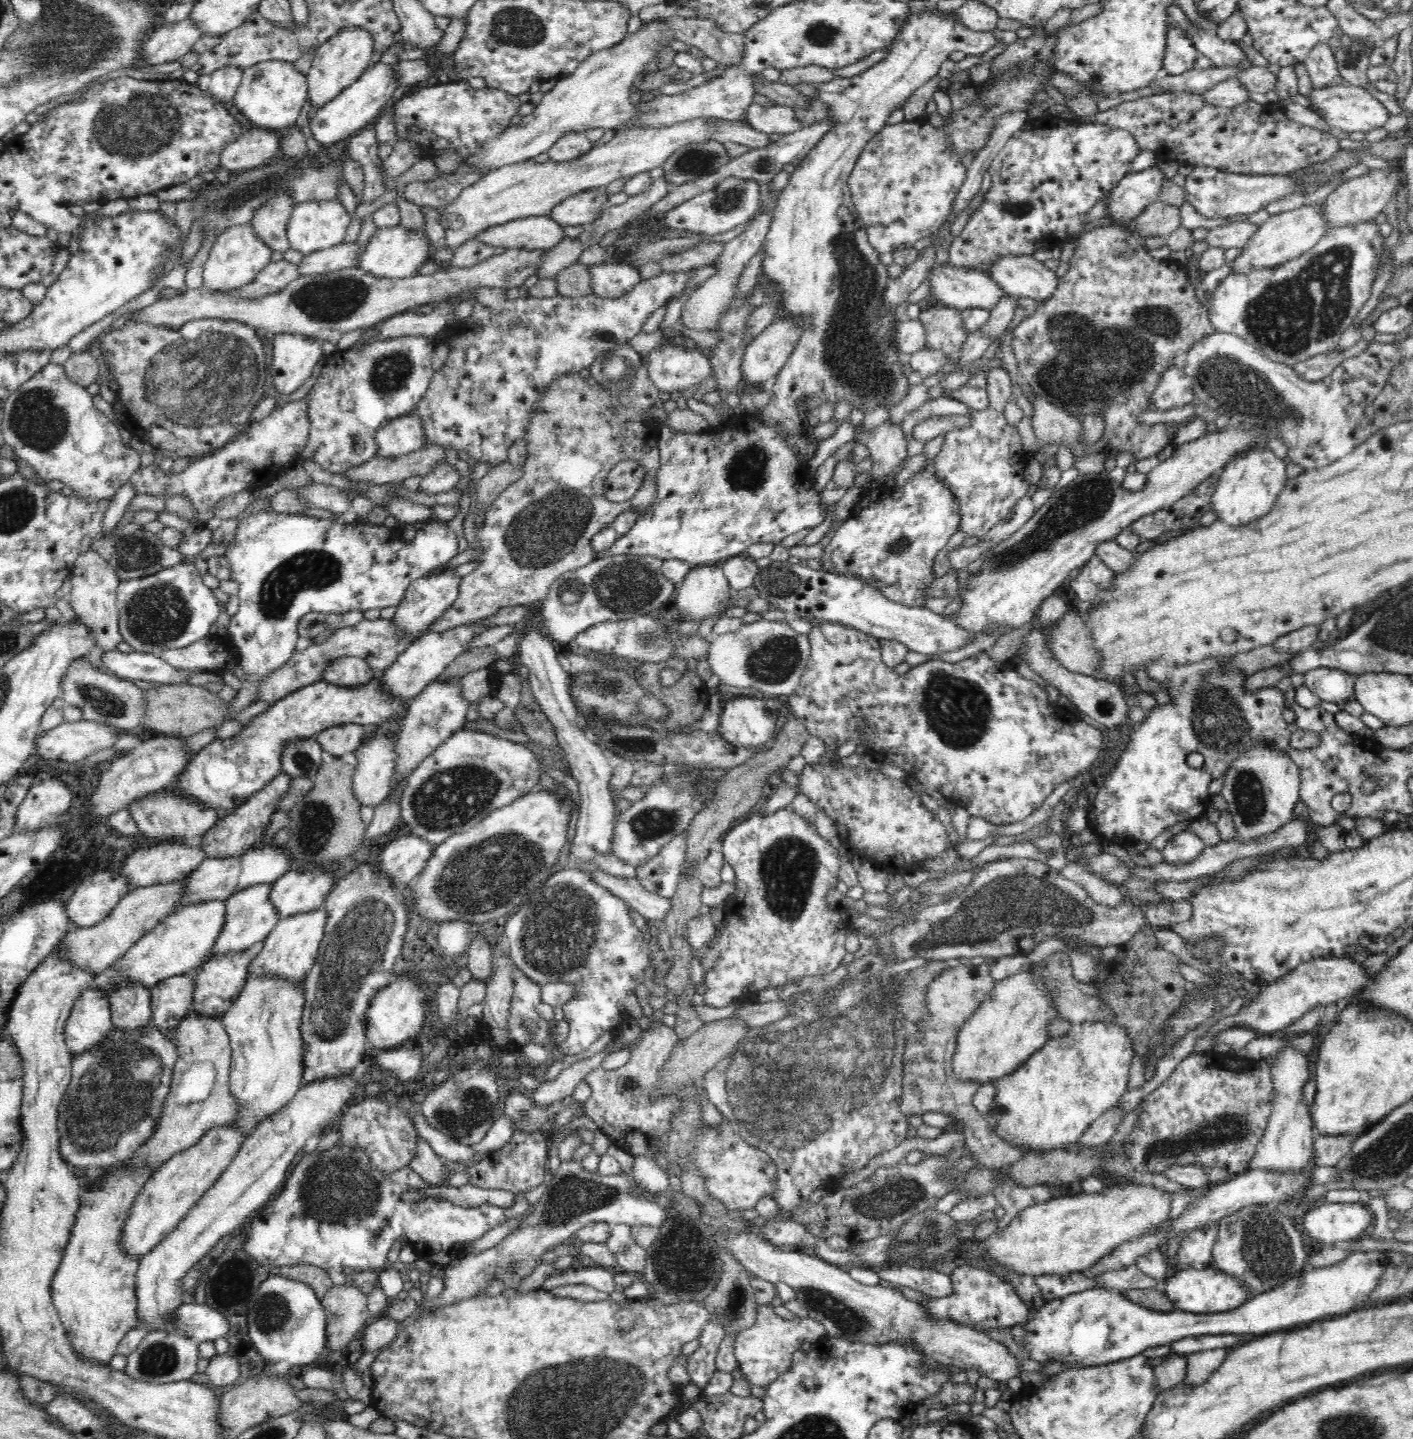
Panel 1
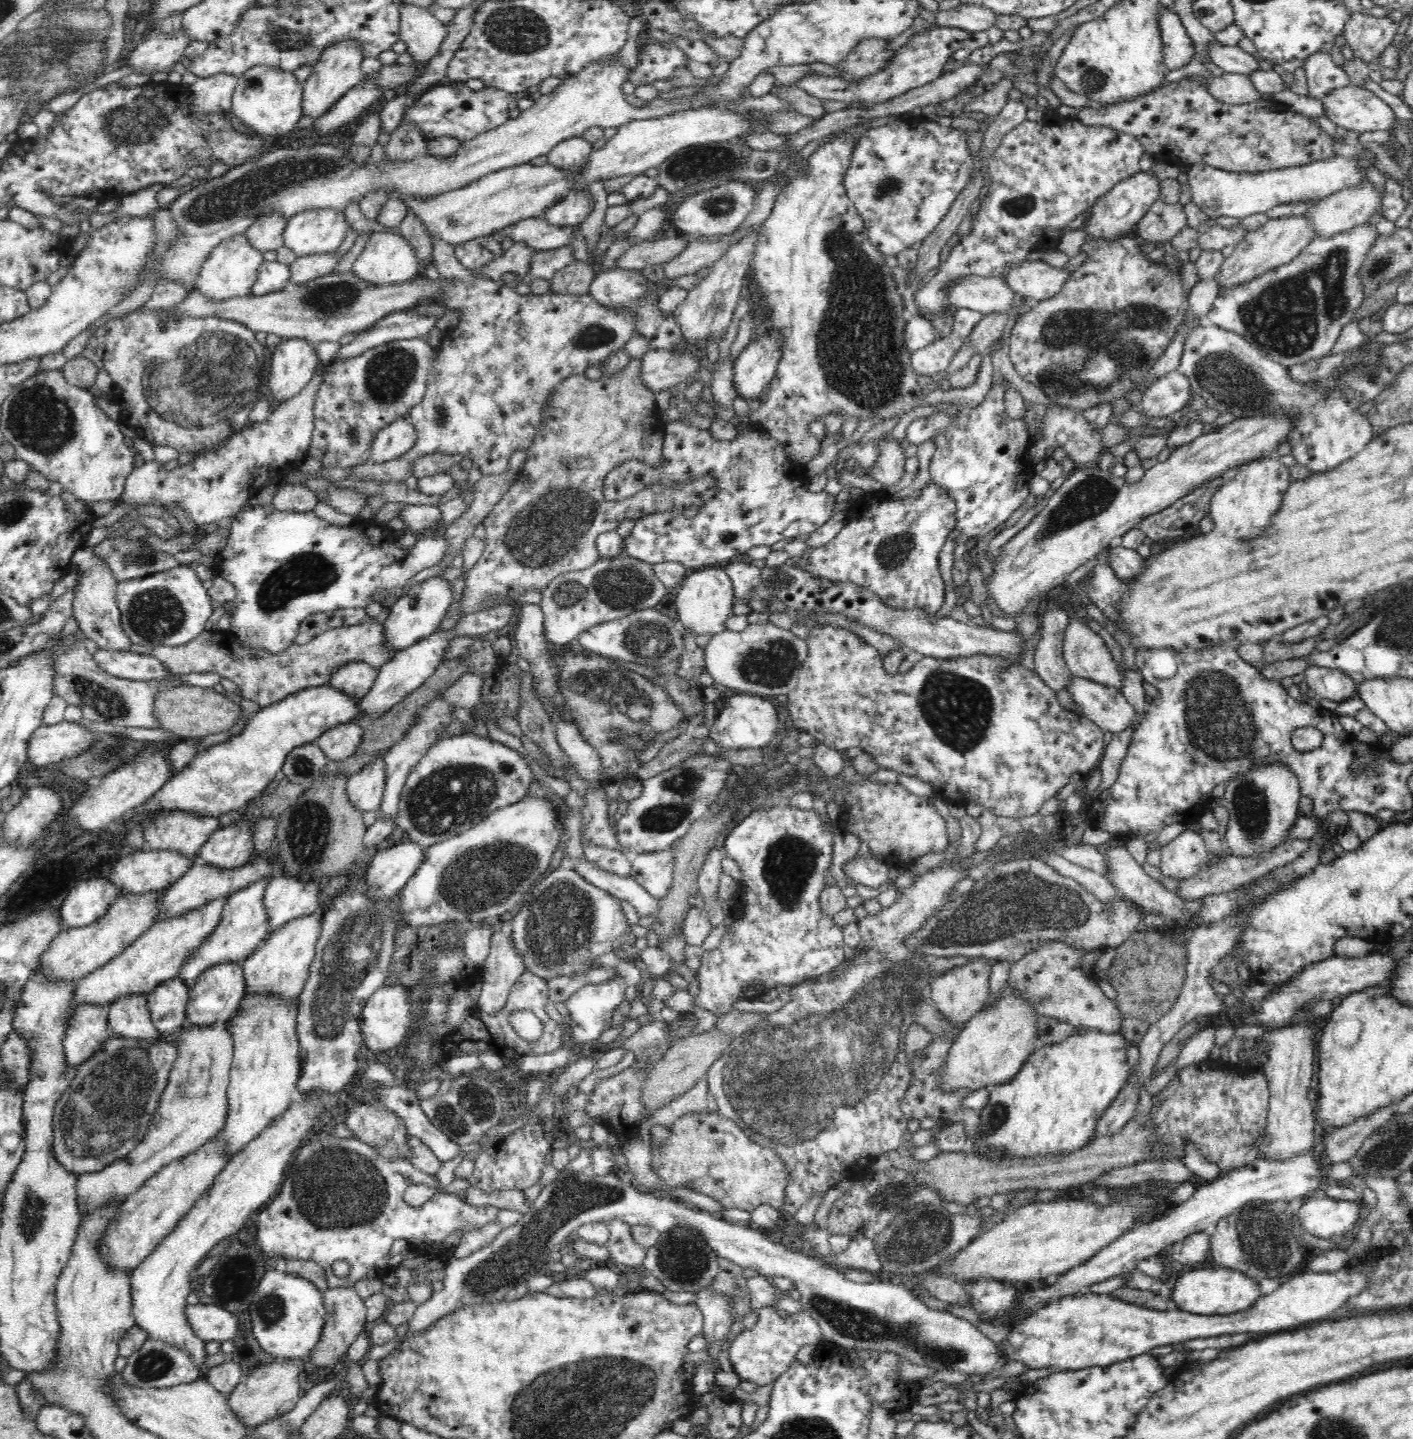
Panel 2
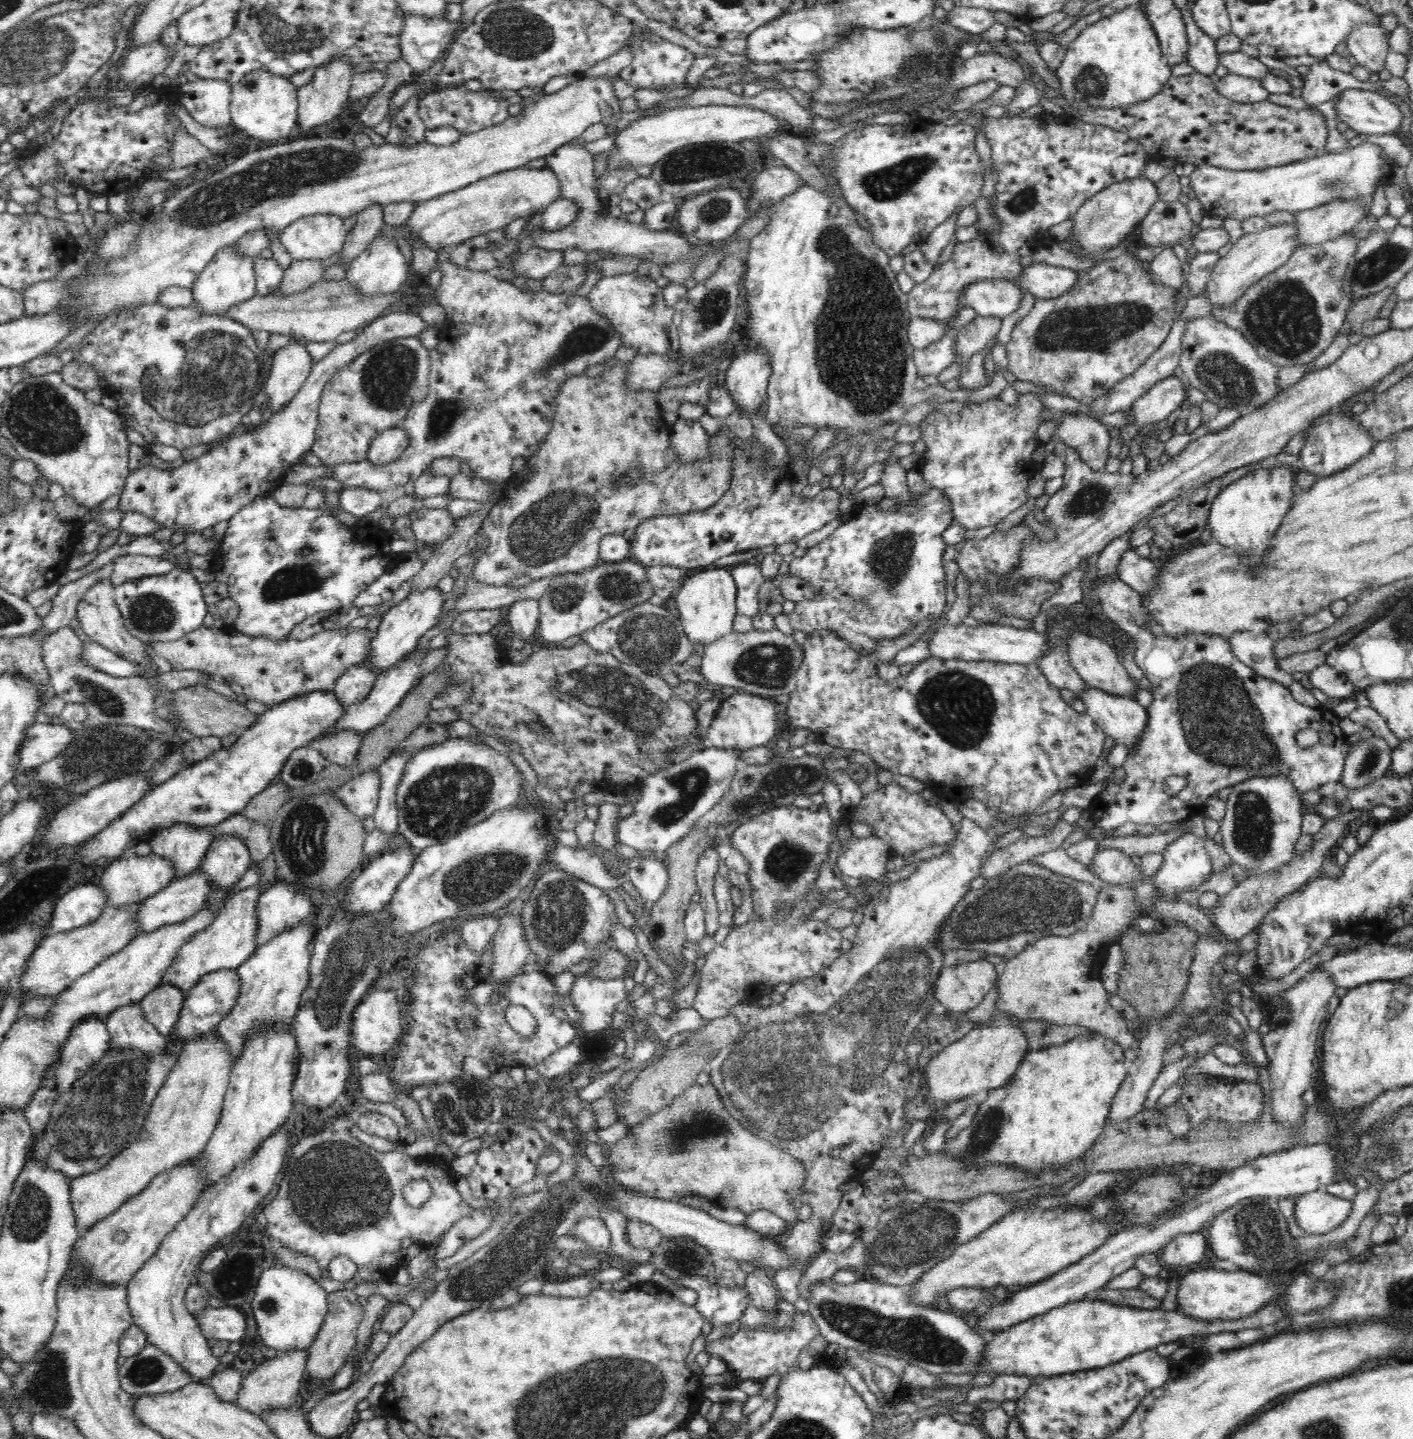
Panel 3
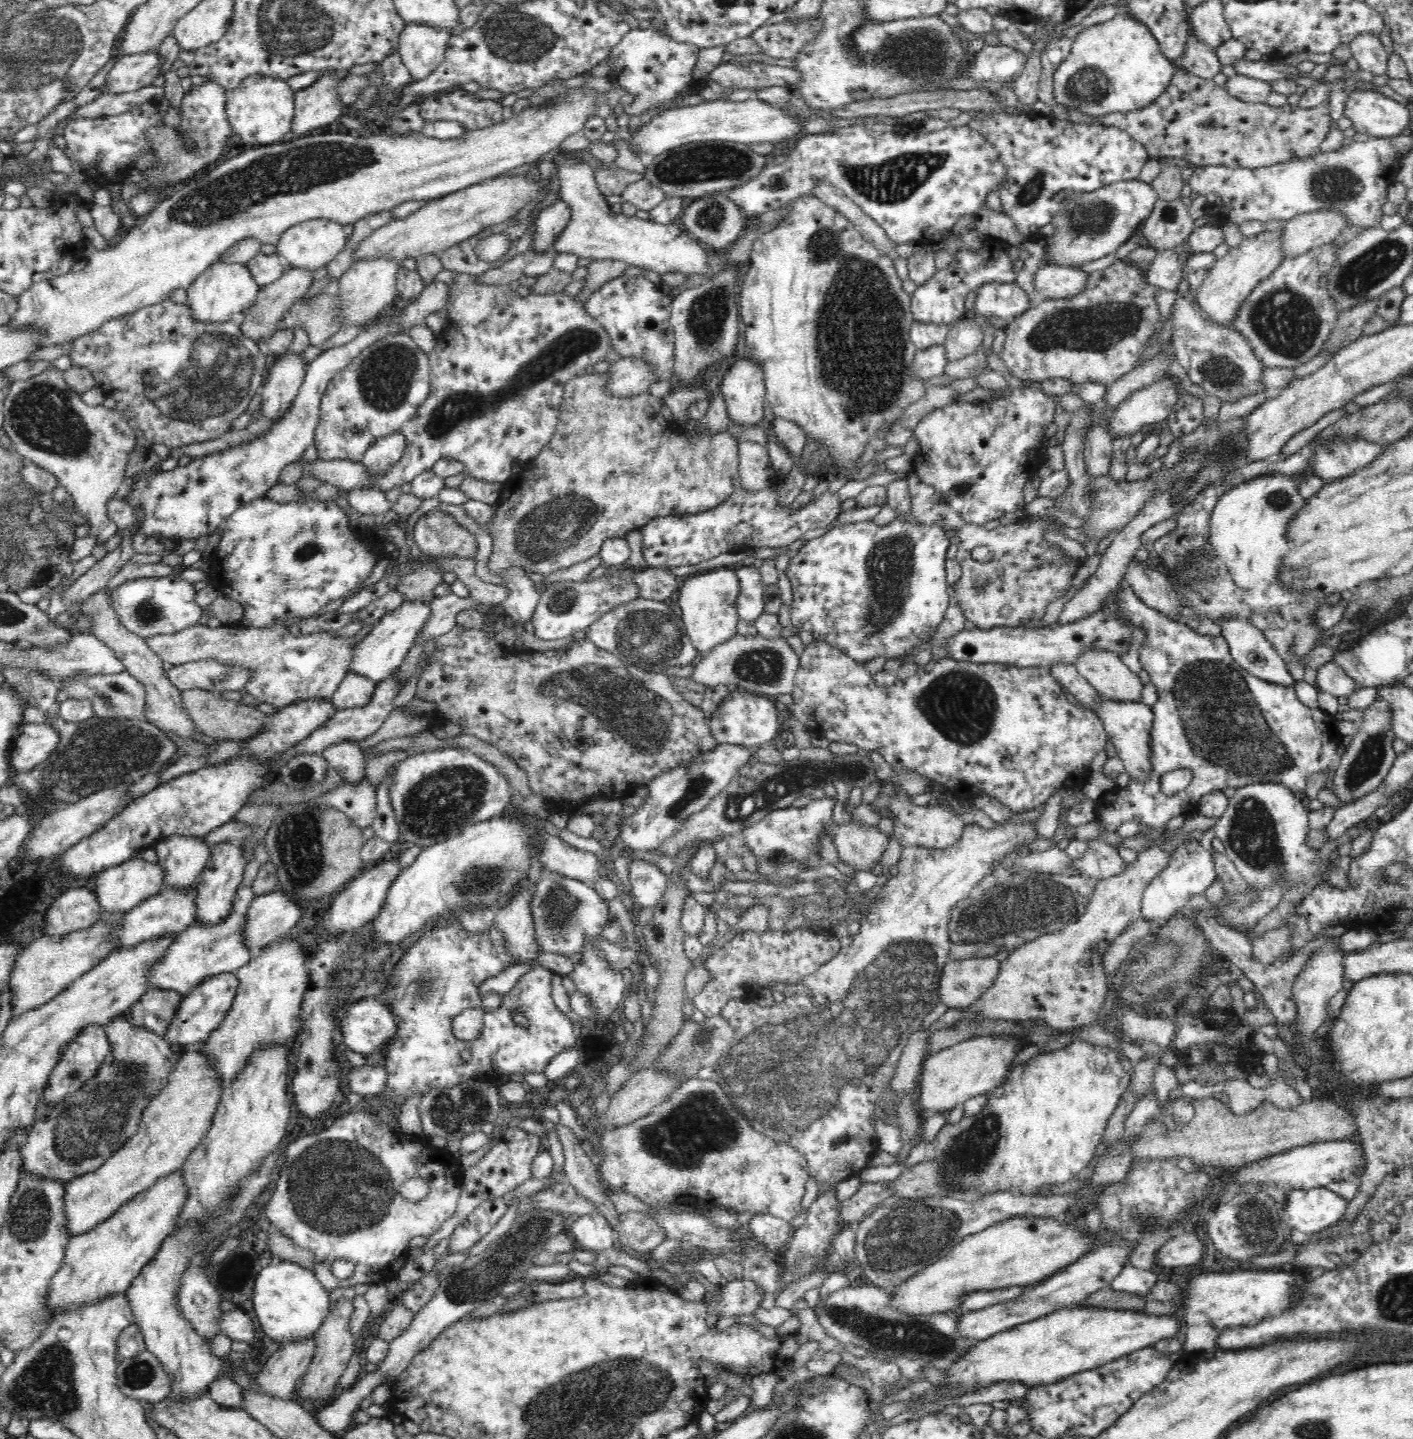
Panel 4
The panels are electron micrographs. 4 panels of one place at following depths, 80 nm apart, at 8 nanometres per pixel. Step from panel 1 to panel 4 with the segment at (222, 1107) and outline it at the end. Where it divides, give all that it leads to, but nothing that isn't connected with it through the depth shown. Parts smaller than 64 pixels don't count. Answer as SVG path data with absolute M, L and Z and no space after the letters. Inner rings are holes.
M188 1049L173 1068L166 1088L144 1108L138 1132L94 1172L69 1180L64 1186L67 1232L82 1235L96 1228L136 1195L149 1189L161 1176L182 1168L190 1152L210 1130L223 1092L223 1080L214 1063L199 1049Z

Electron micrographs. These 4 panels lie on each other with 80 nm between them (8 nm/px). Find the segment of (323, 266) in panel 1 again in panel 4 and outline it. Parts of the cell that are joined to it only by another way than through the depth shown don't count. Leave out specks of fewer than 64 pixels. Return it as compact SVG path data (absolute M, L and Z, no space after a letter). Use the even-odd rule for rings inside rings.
M292 267L284 271L284 274L275 280L270 286L266 286L264 290L259 290L256 301L246 309L243 319L241 319L240 327L244 331L246 337L256 341L263 340L271 344L272 335L279 328L279 320L287 313L287 310L298 300L303 297L308 288L312 286L314 273L310 269L302 269L302 267Z

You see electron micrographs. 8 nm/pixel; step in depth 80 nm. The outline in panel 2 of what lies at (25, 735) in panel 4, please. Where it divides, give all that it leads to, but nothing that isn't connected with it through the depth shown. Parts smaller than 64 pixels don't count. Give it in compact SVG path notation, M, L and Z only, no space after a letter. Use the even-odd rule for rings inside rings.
M64 720L50 726L40 725L29 740L28 760L36 766L50 767L60 763L62 760L70 760L70 758L80 756L82 752L86 752L99 738L95 732L90 731L86 726Z

